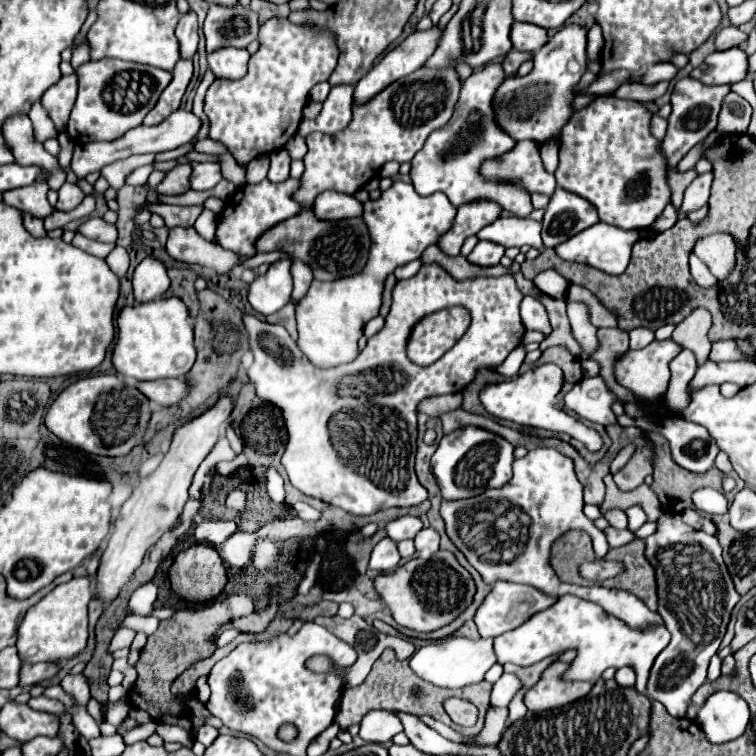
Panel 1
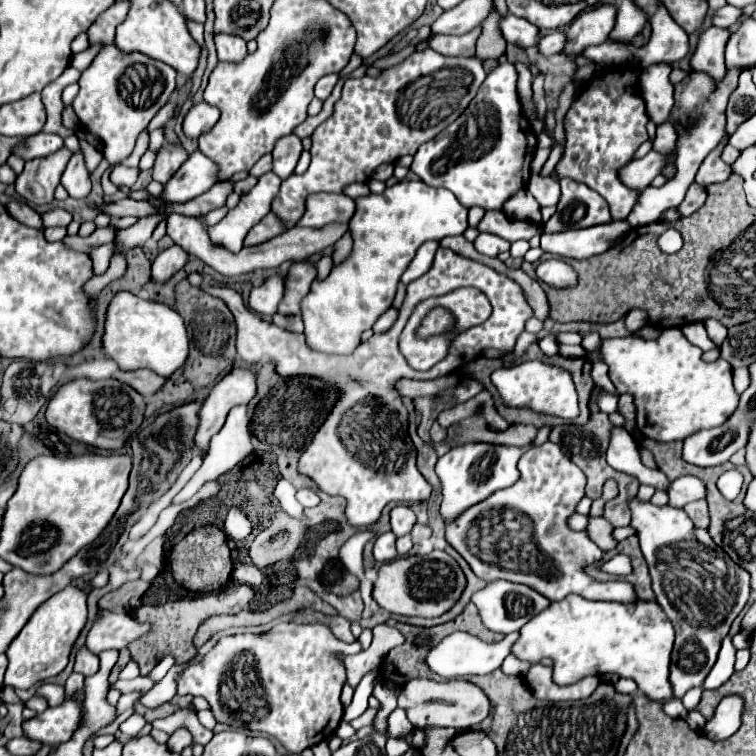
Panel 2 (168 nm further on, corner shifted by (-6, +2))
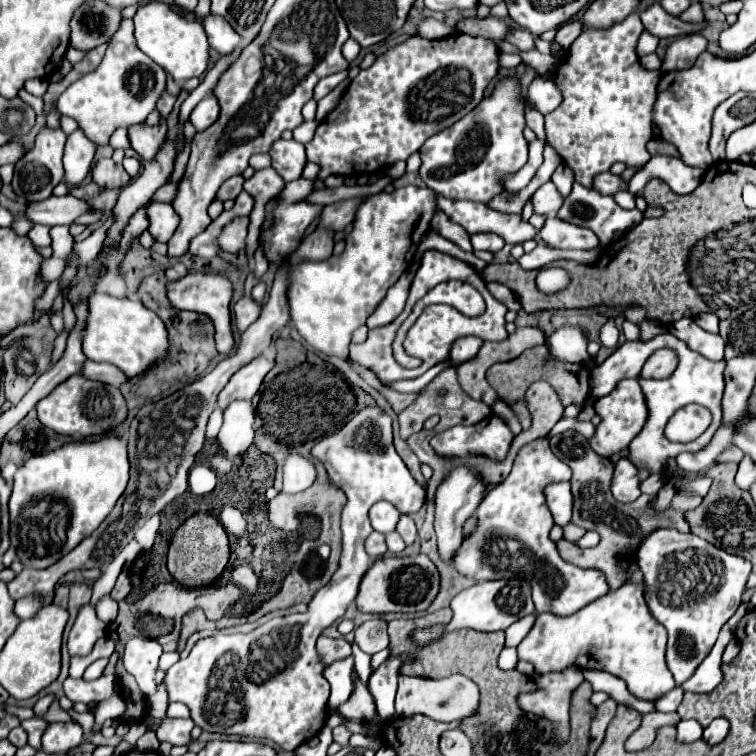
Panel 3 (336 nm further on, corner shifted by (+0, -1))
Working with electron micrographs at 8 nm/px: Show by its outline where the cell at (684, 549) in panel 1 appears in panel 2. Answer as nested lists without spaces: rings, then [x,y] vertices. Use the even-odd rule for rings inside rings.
[[[638,498],[630,502],[630,508],[632,508],[632,526],[638,530],[640,548],[652,574],[656,602],[662,606],[662,610],[666,612],[666,616],[676,628],[676,642],[674,642],[672,664],[670,664],[670,684],[674,686],[674,698],[680,700],[690,688],[702,686],[704,678],[712,670],[722,640],[730,632],[734,618],[748,602],[750,576],[720,546],[716,546],[708,530],[694,528],[692,520],[684,510],[674,510],[668,506],[660,508],[650,502],[638,502]]]

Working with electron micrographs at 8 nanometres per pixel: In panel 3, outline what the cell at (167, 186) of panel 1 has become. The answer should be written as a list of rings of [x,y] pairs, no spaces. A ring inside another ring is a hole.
[[[160,121],[154,127],[148,127],[144,123],[128,127],[128,139],[130,139],[132,149],[136,149],[146,159],[152,159],[156,155],[156,151],[164,143],[166,135],[168,135],[168,129],[166,129],[164,121]]]

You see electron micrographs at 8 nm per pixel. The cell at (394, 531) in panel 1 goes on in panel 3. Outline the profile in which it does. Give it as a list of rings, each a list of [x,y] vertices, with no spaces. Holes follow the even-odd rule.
[[[380,501],[380,503],[372,505],[372,509],[370,509],[372,527],[378,533],[390,533],[390,531],[394,531],[398,519],[400,519],[400,511],[392,503],[388,503],[388,501]]]

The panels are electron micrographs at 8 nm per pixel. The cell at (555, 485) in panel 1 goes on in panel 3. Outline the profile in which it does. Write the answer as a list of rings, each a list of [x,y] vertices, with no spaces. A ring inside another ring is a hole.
[[[540,437],[524,445],[518,451],[508,479],[488,491],[484,501],[478,505],[478,529],[462,543],[452,565],[462,575],[476,581],[512,579],[512,567],[516,567],[516,573],[532,583],[536,613],[552,613],[558,617],[572,615],[584,605],[596,601],[596,597],[606,595],[608,585],[604,573],[566,563],[558,555],[556,543],[548,537],[548,521],[554,519],[542,491],[548,483],[568,481],[570,477],[572,473],[568,465],[552,453],[548,437]]]

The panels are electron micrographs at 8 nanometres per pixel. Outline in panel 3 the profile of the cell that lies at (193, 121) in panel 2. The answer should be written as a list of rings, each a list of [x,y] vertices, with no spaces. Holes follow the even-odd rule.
[[[210,95],[194,107],[194,111],[190,113],[190,121],[196,127],[196,131],[204,131],[218,119],[218,115],[220,115],[220,105],[216,97]]]

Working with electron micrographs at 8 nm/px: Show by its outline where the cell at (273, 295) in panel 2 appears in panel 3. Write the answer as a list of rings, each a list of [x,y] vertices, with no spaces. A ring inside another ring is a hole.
[[[242,297],[234,305],[234,311],[236,311],[234,321],[236,321],[236,327],[238,327],[240,333],[244,333],[250,327],[250,323],[254,323],[260,317],[260,305],[256,301],[252,301],[252,299],[246,299],[246,297]]]

